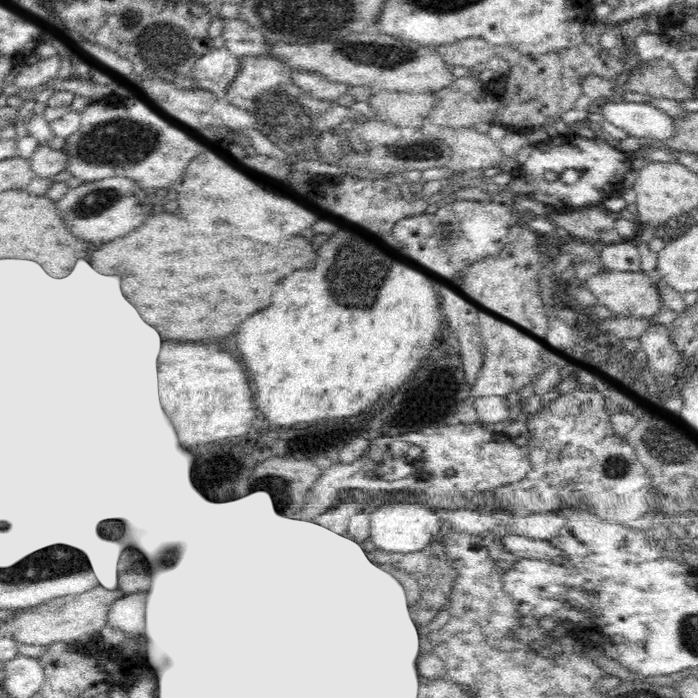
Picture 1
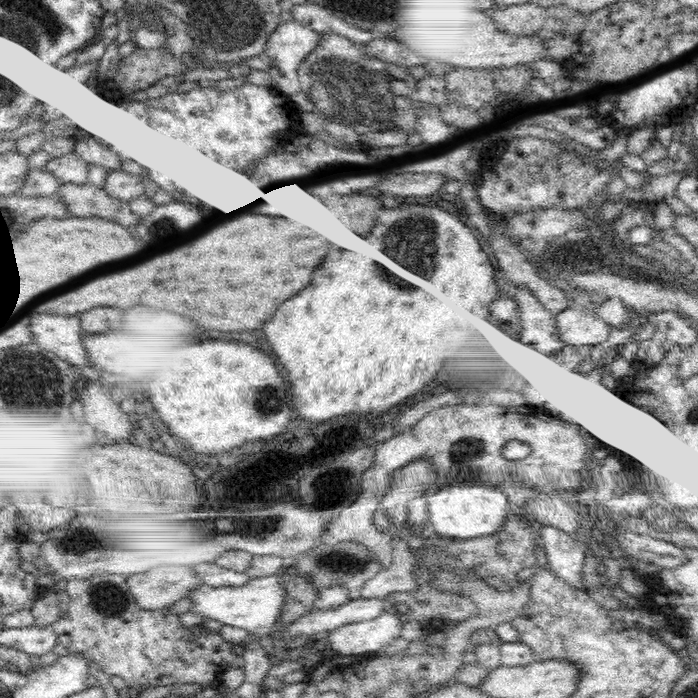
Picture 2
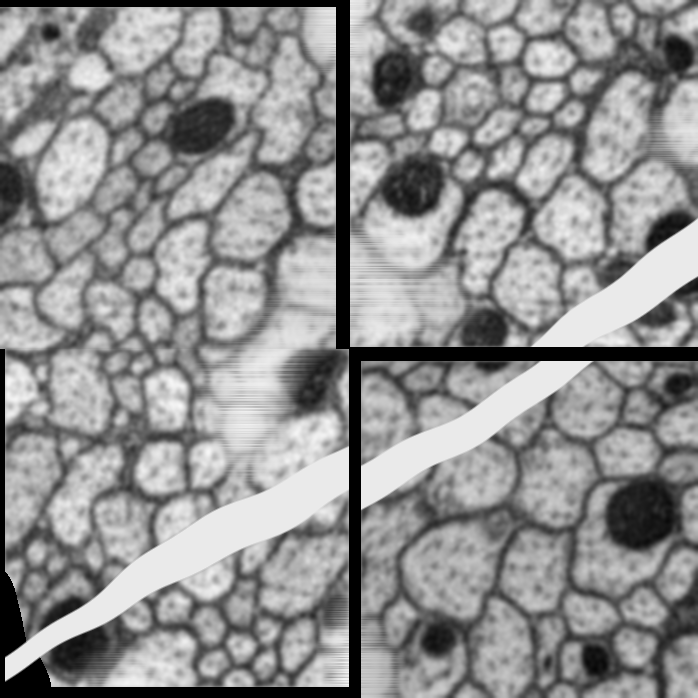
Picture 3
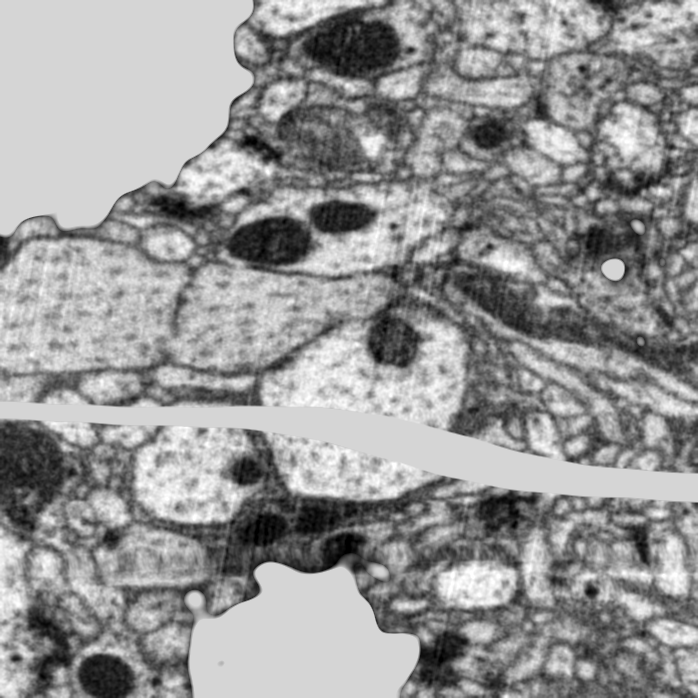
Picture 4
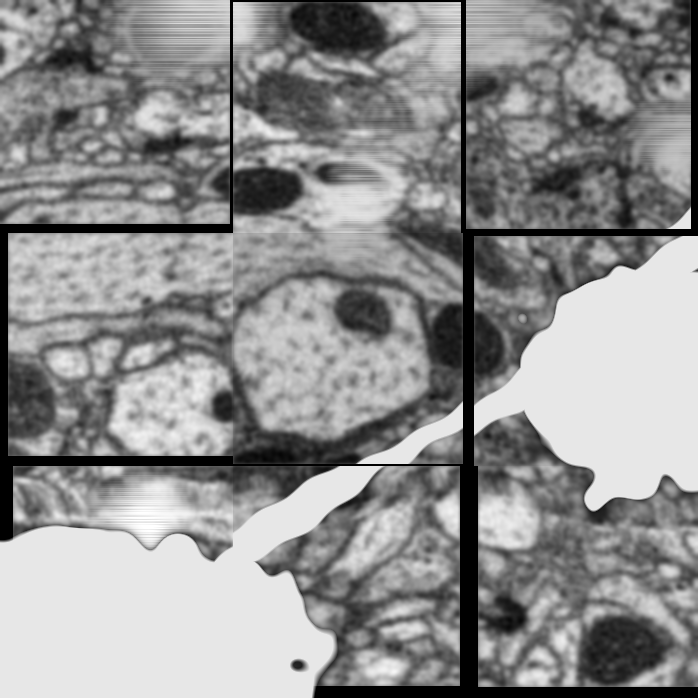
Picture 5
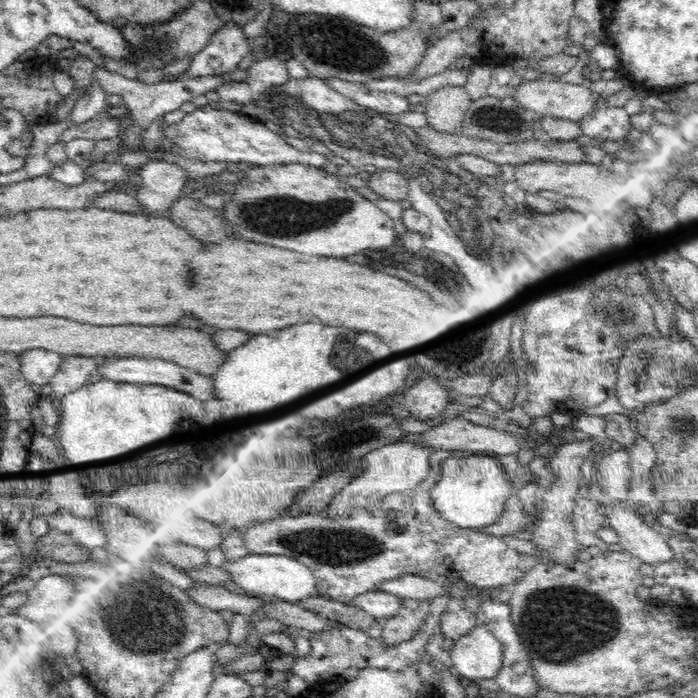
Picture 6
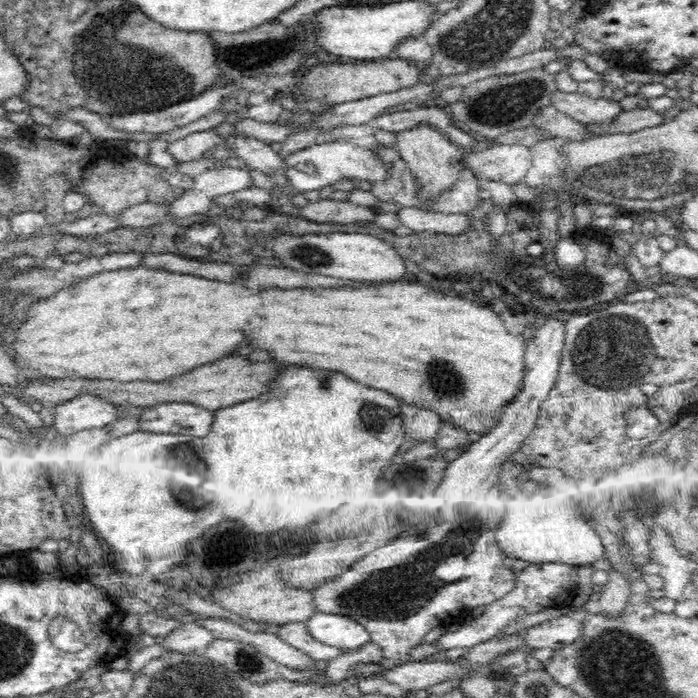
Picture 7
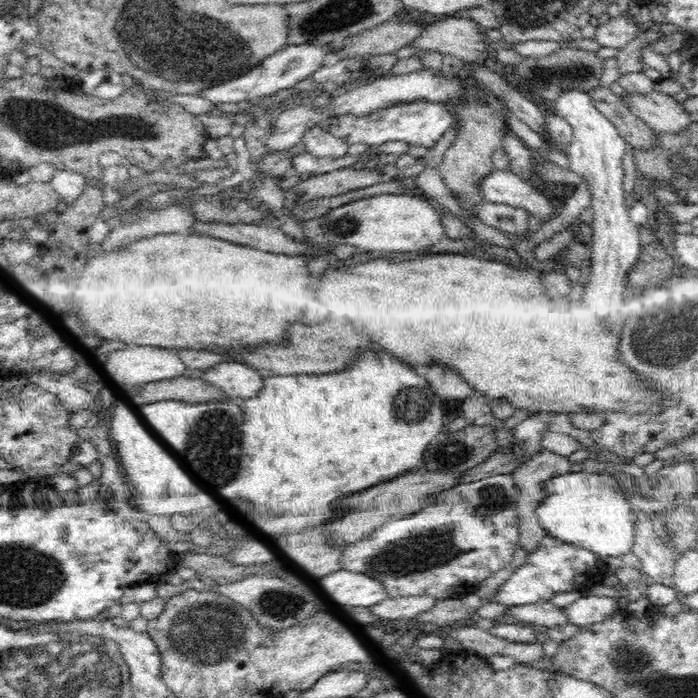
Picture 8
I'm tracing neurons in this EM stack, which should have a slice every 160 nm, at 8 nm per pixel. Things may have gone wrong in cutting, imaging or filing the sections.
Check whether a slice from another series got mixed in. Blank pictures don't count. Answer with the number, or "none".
3

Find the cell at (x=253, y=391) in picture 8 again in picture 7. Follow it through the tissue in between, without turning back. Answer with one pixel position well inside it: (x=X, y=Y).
(x=183, y=419)

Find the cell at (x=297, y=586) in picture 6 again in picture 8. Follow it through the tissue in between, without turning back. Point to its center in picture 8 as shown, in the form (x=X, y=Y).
(x=340, y=588)

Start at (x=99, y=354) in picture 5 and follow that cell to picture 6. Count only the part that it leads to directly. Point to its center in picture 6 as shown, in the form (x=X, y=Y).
(x=74, y=371)

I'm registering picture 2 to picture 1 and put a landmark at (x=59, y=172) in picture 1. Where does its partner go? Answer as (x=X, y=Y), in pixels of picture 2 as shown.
(x=114, y=198)

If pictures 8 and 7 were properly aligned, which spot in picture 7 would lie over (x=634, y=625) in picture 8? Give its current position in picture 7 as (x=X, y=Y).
(x=627, y=638)

